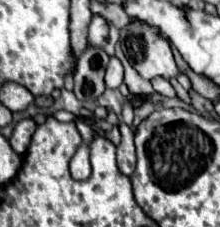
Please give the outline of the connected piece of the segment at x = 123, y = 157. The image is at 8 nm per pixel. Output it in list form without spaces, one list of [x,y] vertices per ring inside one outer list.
[[[109,111],[107,121],[119,127],[121,131],[121,145],[117,145],[117,167],[123,175],[131,175],[135,169],[135,145],[133,145],[133,129],[127,127],[123,121],[117,119],[113,111]]]

